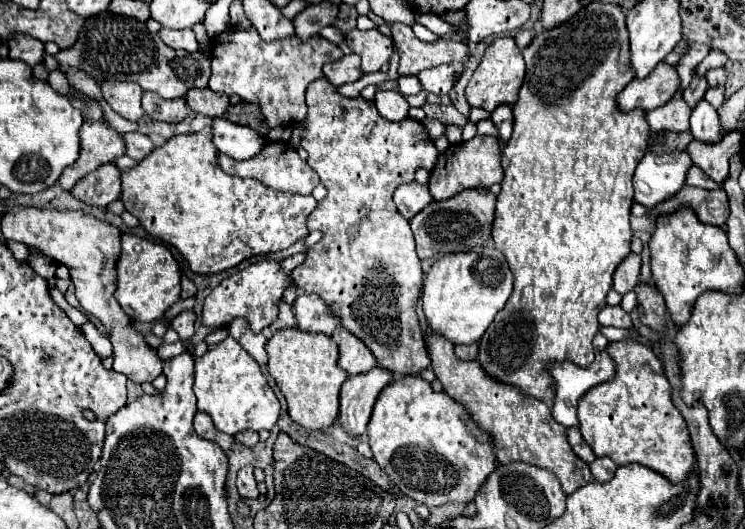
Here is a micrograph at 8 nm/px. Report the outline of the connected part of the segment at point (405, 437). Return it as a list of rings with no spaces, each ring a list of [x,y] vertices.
[[[405,376],[395,378],[389,386],[385,386],[375,402],[367,436],[369,446],[373,450],[375,462],[387,472],[391,482],[417,504],[425,504],[429,508],[443,504],[469,504],[475,500],[475,494],[483,486],[483,480],[497,468],[497,456],[493,446],[493,436],[477,426],[477,438],[473,436],[473,420],[463,404],[447,396],[445,392],[433,392],[431,384],[421,376]]]

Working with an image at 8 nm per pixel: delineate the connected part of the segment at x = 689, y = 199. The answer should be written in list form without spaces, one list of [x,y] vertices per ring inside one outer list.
[[[683,186],[677,196],[671,200],[665,200],[663,204],[655,206],[649,212],[649,220],[655,222],[657,216],[675,212],[681,206],[691,206],[699,220],[705,224],[715,224],[723,226],[727,216],[729,216],[729,204],[727,204],[727,194],[723,190],[703,190],[703,188],[693,188],[693,186]]]

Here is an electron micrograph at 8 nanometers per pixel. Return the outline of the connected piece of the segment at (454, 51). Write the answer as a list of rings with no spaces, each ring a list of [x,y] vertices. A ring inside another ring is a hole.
[[[393,24],[391,26],[393,40],[399,48],[399,76],[417,76],[421,70],[435,68],[439,64],[453,64],[463,62],[471,56],[471,50],[463,42],[455,40],[435,40],[435,42],[421,42],[411,26]]]

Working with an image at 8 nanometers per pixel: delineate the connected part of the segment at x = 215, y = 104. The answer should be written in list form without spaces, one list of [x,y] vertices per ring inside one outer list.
[[[191,88],[187,92],[187,106],[197,112],[197,114],[205,114],[211,118],[223,118],[227,106],[229,106],[229,98],[223,96],[221,92],[213,92],[209,88]]]

